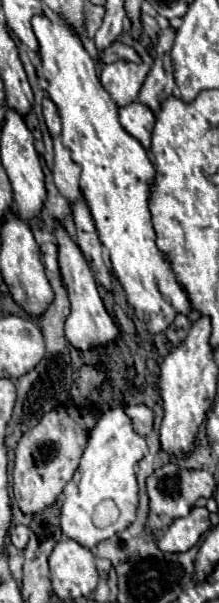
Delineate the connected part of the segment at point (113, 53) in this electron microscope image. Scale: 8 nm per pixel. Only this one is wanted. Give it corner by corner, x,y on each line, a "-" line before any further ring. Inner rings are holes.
115,41
113,45
109,45
105,51
103,51
103,63
113,63
117,59
127,59
127,61
135,61
139,59
137,51
131,49
129,45
123,45
119,41

